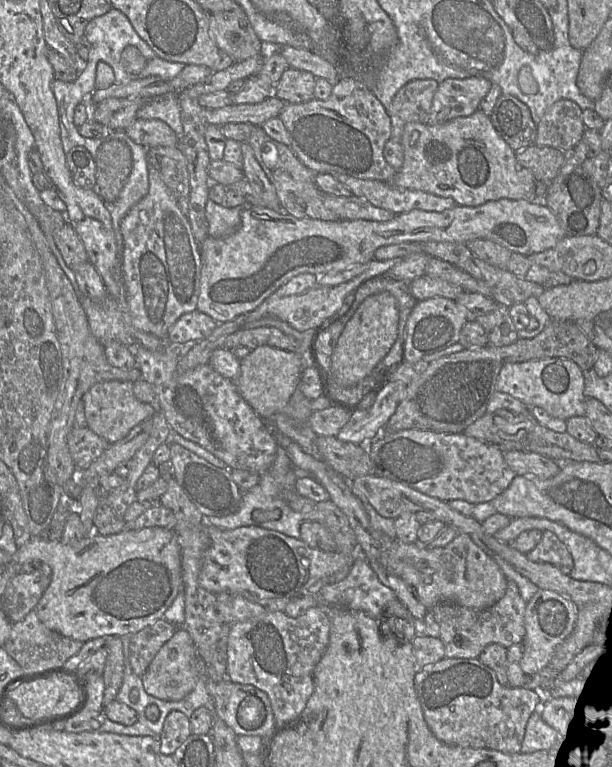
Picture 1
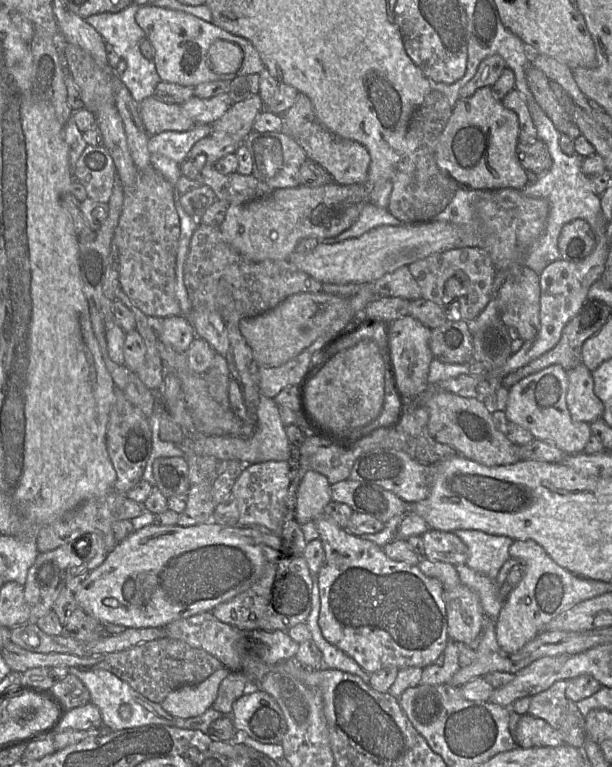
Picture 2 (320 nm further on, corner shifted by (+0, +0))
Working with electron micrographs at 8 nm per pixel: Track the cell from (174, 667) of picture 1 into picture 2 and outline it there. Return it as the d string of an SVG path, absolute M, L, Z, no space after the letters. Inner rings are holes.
M222 667L195 685L184 685L166 696L162 708L170 715L189 718L197 716L210 708L217 697L222 680L230 671Z

